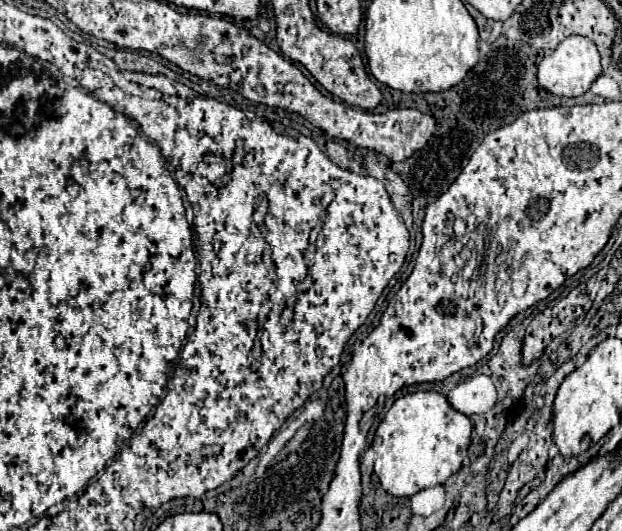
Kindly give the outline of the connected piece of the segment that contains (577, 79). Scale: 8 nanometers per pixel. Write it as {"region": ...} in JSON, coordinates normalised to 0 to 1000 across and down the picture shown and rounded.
{"region":[[[916,66],[913,73],[907,73],[887,100],[878,100],[875,111],[865,119],[865,156],[878,171],[891,179],[907,179],[907,183],[939,179],[965,137],[968,137],[965,100],[955,77],[932,66]]]}

